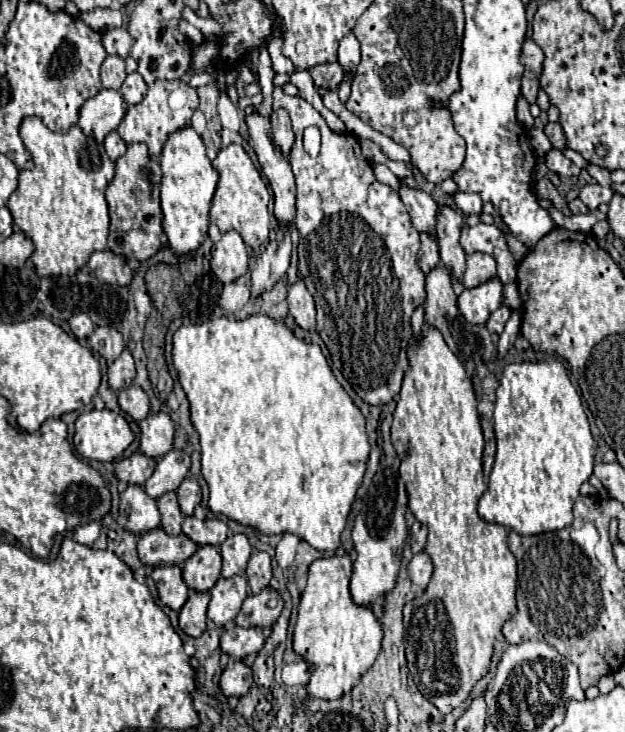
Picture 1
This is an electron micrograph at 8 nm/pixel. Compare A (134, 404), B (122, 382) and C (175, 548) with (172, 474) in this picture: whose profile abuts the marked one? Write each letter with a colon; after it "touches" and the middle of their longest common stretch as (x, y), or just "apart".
A: apart
B: apart
C: apart

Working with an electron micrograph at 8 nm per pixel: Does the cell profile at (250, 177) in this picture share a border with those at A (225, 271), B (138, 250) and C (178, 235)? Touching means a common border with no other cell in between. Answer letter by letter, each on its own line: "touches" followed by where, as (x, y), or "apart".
A: touches (240, 236)
B: apart
C: touches (214, 191)

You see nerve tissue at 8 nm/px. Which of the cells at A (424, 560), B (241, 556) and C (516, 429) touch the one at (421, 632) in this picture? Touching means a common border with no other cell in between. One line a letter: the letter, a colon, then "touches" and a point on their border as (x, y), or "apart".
A: touches (432, 562)
B: apart
C: touches (481, 517)

